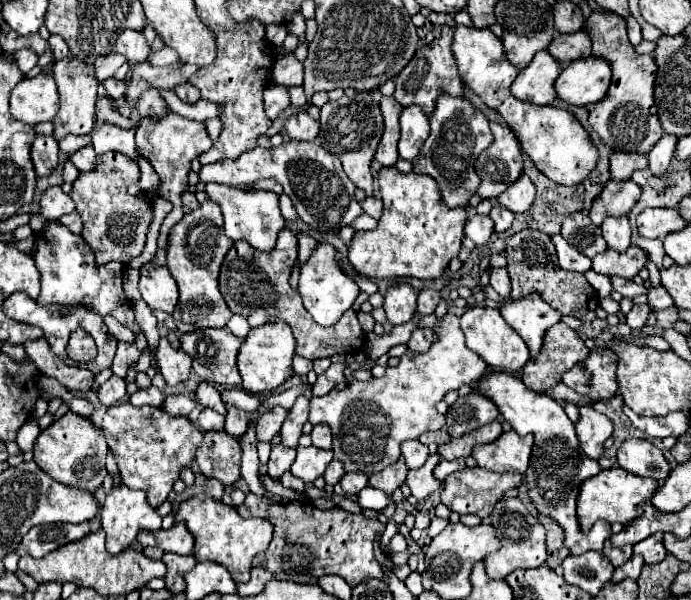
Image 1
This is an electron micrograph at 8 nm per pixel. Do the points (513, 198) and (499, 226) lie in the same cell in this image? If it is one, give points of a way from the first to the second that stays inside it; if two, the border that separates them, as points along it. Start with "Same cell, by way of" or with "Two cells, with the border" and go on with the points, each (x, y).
Two cells, with the border (496, 201), (502, 207), (509, 209), (510, 211), (512, 211), (512, 213), (515, 214)

